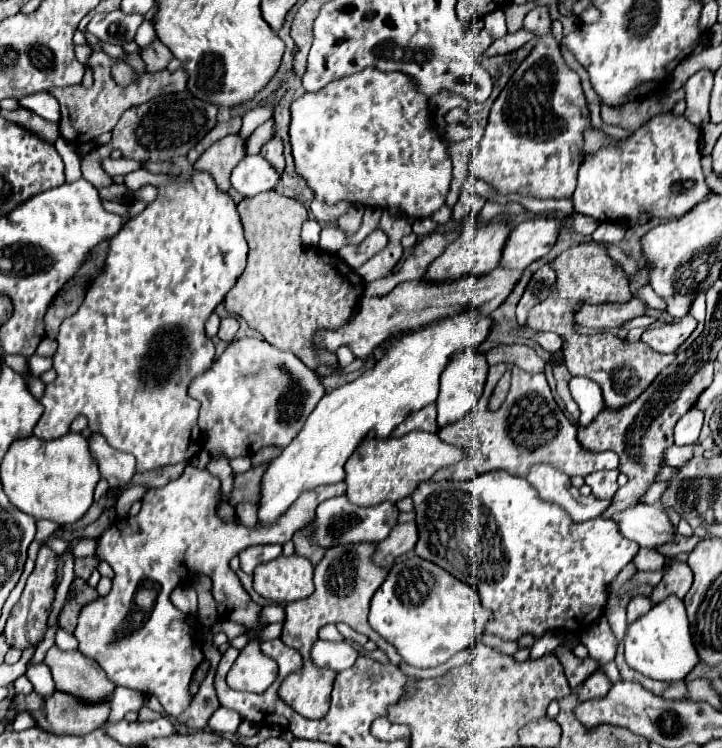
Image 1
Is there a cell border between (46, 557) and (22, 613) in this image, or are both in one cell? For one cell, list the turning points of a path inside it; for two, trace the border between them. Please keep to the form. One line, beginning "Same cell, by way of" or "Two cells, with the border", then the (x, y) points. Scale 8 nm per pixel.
Same cell, by way of (26, 596)

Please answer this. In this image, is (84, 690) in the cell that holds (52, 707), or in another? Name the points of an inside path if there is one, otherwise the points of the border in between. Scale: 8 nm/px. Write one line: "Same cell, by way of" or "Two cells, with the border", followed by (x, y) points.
Two cells, with the border (55, 691), (73, 695), (75, 696), (75, 698), (78, 698), (80, 701), (83, 701), (83, 704), (100, 704), (104, 701), (110, 701)

